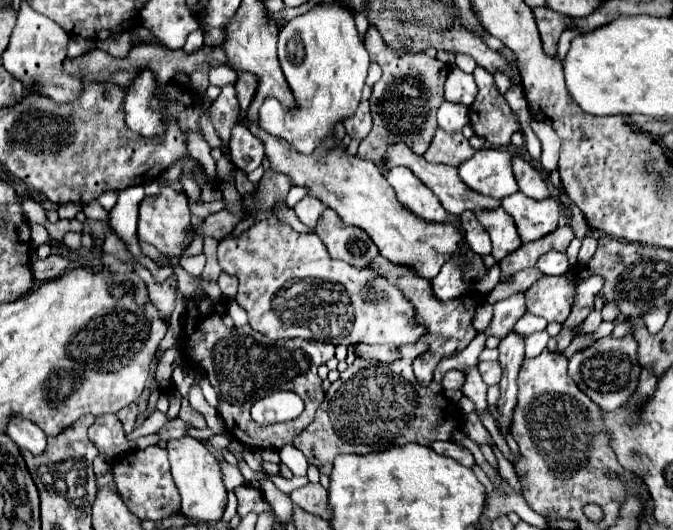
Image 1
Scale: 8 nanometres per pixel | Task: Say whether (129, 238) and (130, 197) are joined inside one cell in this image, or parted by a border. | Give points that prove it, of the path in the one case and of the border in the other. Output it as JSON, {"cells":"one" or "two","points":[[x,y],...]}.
{"cells":"one","points":[[123,218]]}

